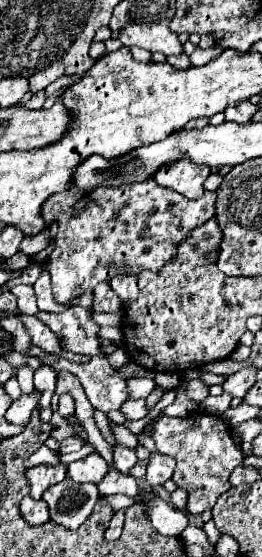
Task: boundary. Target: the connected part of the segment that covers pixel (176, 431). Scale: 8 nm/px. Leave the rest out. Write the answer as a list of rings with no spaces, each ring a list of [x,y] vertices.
[[[193,412],[189,418],[161,416],[151,436],[161,454],[175,458],[177,466],[173,482],[189,492],[187,510],[191,514],[201,514],[205,510],[211,510],[217,498],[231,488],[229,484],[231,470],[243,462],[243,454],[235,446],[229,426],[225,426],[219,416],[203,412]]]

